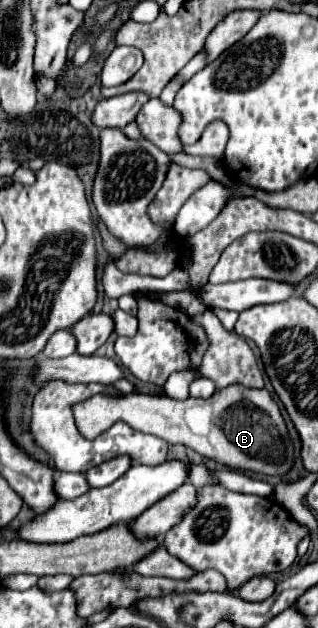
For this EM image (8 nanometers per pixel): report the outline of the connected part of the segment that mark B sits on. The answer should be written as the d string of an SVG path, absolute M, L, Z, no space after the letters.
M229 385L227 389L217 389L209 399L189 397L183 401L173 399L169 395L143 395L143 393L129 393L121 399L113 399L107 395L95 395L89 401L75 405L73 415L77 421L79 433L83 433L83 437L87 437L87 439L99 437L115 421L125 421L137 431L157 435L171 445L175 445L175 443L185 445L185 447L197 451L199 455L213 459L213 461L221 463L223 467L229 467L235 471L251 471L251 473L285 479L289 475L289 471L293 469L293 461L295 461L295 445L291 441L287 423L281 417L279 405L273 401L273 397L267 389L247 389L245 385Z

